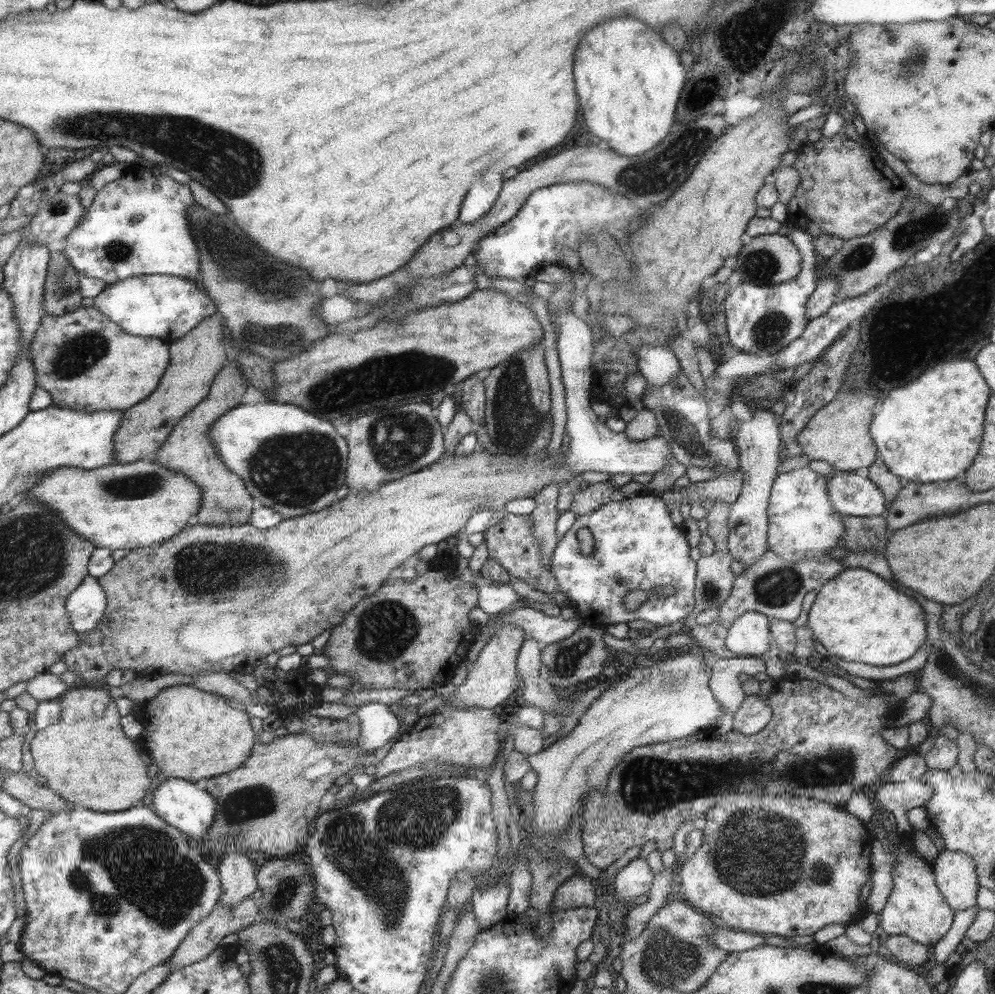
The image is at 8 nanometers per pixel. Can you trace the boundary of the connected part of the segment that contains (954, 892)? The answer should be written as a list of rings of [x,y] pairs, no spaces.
[[[939,851],[932,861],[937,888],[955,913],[975,906],[975,868],[973,859],[961,851]]]

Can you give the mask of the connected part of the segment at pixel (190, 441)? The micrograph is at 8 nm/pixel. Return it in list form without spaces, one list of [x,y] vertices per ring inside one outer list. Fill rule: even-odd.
[[[227,354],[227,358],[229,358],[231,366],[216,375],[217,380],[212,382],[213,386],[211,386],[208,395],[173,426],[172,432],[169,432],[167,439],[161,442],[161,447],[151,457],[155,463],[163,465],[168,470],[184,474],[188,480],[192,480],[199,487],[199,491],[201,491],[199,510],[190,519],[190,523],[194,524],[221,525],[223,527],[245,525],[251,518],[253,508],[256,507],[256,503],[252,499],[251,493],[245,488],[244,482],[235,473],[231,473],[229,468],[221,462],[221,456],[217,456],[217,450],[213,448],[211,440],[207,436],[209,427],[221,415],[241,404],[241,396],[247,388],[243,380],[231,378],[231,376],[235,376],[233,372],[237,366],[233,364],[233,354]]]

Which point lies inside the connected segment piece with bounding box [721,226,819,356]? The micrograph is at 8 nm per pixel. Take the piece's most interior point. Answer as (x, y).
(761, 319)

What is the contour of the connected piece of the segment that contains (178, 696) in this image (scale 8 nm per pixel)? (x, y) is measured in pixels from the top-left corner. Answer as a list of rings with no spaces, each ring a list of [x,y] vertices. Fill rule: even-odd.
[[[189,685],[160,690],[154,698],[142,702],[137,719],[142,725],[137,742],[165,778],[181,777],[198,784],[197,780],[239,768],[254,746],[249,720],[237,705]]]

